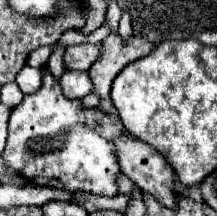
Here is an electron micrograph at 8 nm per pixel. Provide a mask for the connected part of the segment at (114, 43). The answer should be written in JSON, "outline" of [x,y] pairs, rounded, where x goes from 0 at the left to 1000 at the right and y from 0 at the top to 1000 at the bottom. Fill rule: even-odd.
{"outline":[[[512,153],[475,181],[475,273],[456,292],[419,301],[410,356],[429,384],[429,431],[465,458],[456,514],[521,523],[521,468],[512,468],[512,384],[558,338],[558,319],[668,255],[687,255],[714,227],[714,199],[659,181],[650,162],[604,162],[594,181],[567,181],[548,153]]]}

